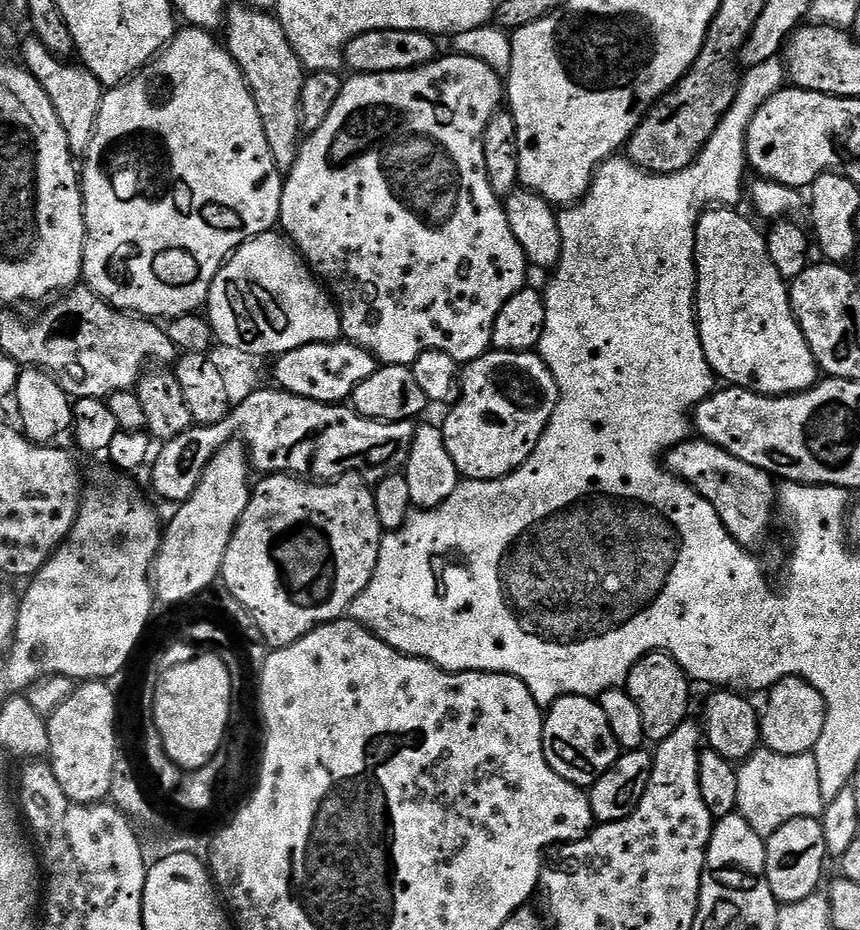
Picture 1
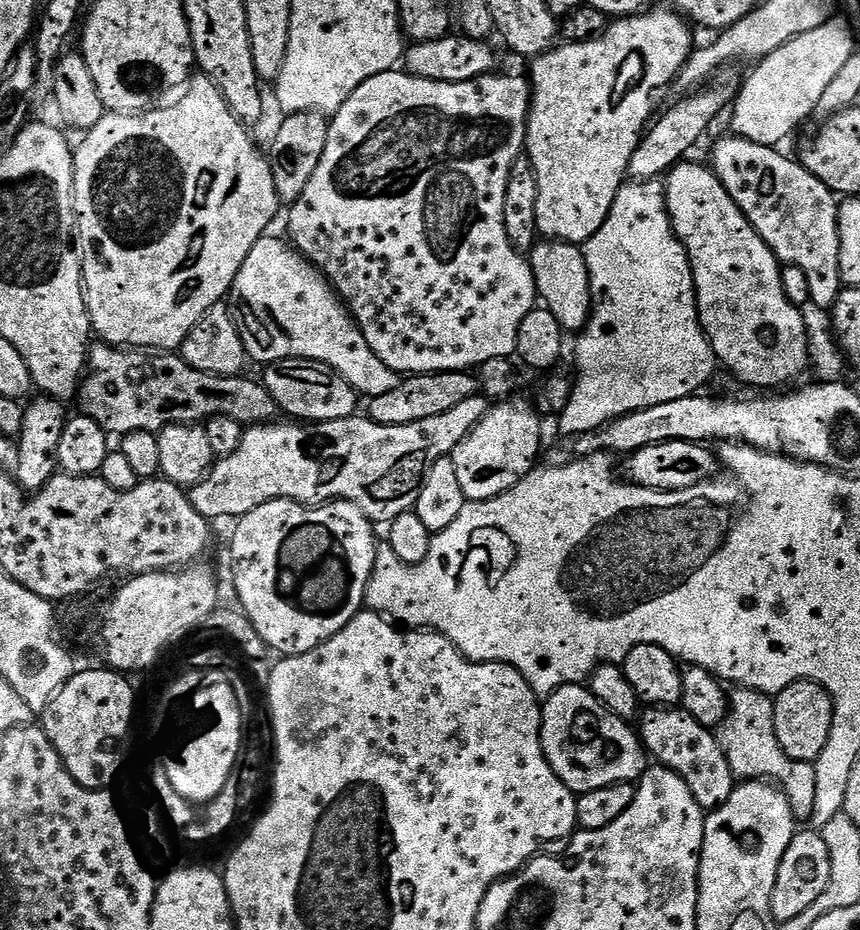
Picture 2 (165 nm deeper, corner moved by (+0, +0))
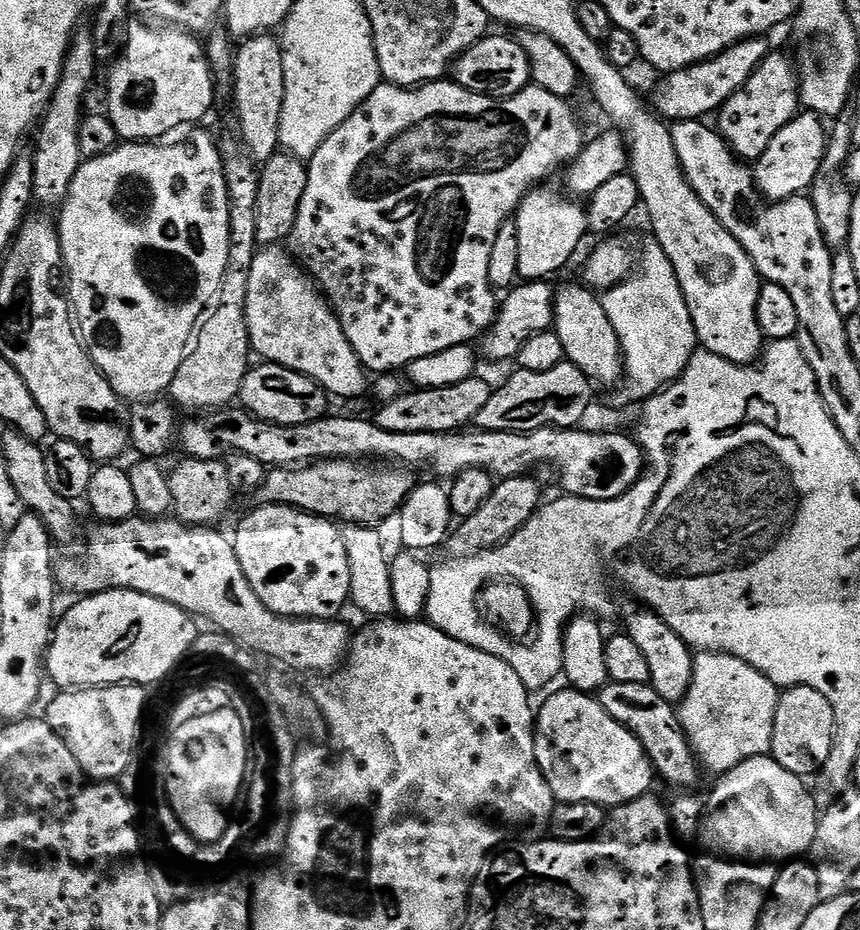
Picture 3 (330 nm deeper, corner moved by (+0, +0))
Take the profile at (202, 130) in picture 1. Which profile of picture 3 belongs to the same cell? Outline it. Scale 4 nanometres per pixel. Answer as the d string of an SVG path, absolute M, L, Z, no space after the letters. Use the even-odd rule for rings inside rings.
M196 132L185 144L164 144L168 142L120 142L112 151L85 159L62 207L59 209L58 227L60 245L64 255L63 267L68 272L66 295L71 303L78 335L89 356L110 382L110 386L128 402L143 402L167 393L178 366L194 340L194 333L210 305L219 297L222 278L226 274L226 258L230 254L230 206L228 205L228 183L224 177L224 156L216 149L208 132Z

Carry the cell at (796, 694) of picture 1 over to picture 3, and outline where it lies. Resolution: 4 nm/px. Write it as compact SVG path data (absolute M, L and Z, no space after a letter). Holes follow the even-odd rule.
M799 684L796 688L786 688L780 693L778 710L774 710L774 738L772 739L772 759L790 770L790 774L809 778L823 769L826 758L830 758L836 744L836 719L830 702L818 690Z

